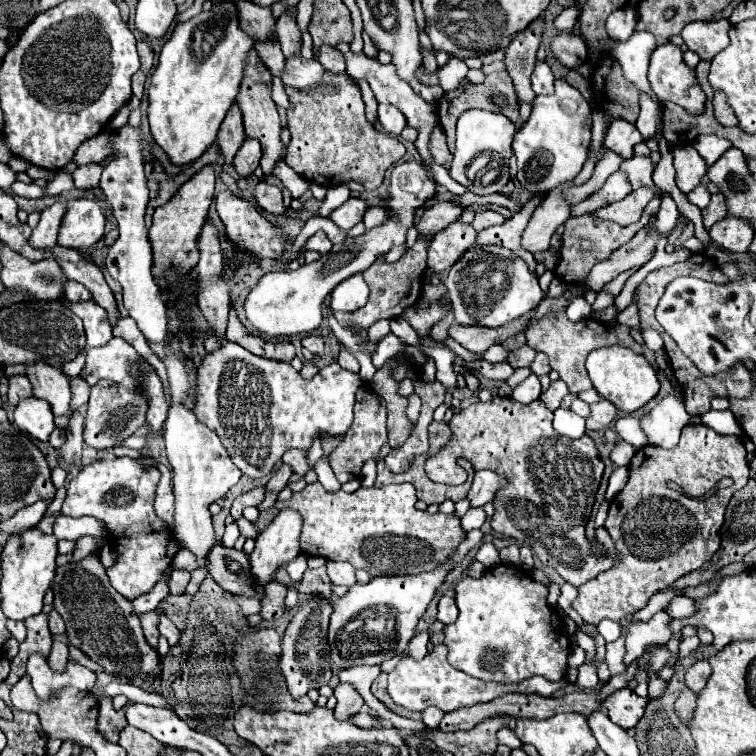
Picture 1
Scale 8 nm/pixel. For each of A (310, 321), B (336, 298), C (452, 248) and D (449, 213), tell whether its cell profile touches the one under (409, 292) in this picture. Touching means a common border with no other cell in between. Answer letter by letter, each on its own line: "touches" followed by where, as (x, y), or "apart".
A: touches (372, 263)
B: touches (363, 304)
C: touches (427, 252)
D: touches (425, 235)

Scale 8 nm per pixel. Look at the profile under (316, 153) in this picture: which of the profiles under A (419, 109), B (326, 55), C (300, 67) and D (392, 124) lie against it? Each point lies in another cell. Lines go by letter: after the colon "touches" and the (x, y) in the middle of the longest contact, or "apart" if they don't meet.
A: touches (349, 76)
B: touches (335, 73)
C: touches (307, 91)
D: touches (390, 134)

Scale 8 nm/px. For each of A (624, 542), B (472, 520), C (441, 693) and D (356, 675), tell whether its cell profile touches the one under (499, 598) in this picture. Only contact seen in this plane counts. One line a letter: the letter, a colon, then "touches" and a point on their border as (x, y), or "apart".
A: apart
B: apart
C: touches (494, 681)
D: apart

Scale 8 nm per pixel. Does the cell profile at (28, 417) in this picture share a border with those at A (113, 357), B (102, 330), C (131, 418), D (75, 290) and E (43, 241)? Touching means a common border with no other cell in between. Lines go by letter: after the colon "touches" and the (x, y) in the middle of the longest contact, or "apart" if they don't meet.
A: apart
B: apart
C: apart
D: apart
E: apart

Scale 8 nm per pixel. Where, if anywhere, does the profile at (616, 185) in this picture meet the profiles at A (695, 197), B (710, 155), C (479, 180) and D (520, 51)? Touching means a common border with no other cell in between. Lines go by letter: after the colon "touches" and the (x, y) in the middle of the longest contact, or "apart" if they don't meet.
A: apart
B: apart
C: apart
D: apart

